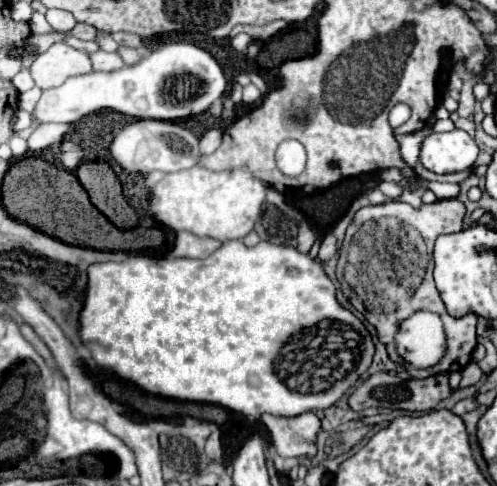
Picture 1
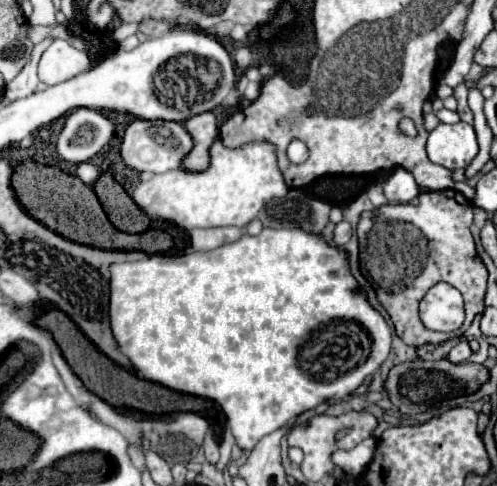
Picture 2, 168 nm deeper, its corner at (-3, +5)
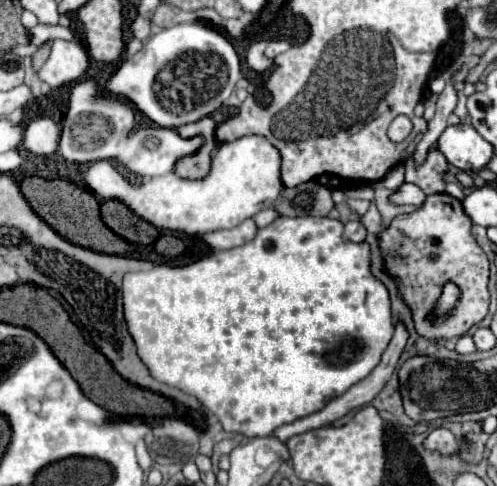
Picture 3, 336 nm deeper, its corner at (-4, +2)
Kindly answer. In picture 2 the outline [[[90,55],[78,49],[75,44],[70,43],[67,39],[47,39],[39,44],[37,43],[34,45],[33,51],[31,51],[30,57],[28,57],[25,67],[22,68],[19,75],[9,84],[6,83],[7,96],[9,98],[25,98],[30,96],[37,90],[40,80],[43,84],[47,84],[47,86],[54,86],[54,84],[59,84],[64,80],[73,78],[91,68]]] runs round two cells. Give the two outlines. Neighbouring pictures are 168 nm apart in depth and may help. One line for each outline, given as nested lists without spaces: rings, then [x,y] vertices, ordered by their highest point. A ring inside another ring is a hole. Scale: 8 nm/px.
[[[52,39],[38,62],[38,78],[47,86],[73,78],[91,68],[90,55],[67,39]]]
[[[50,39],[37,43],[30,53],[30,57],[22,68],[19,75],[7,85],[7,96],[9,98],[25,98],[37,90],[40,84],[38,78],[38,62],[41,59],[44,50],[50,46]]]

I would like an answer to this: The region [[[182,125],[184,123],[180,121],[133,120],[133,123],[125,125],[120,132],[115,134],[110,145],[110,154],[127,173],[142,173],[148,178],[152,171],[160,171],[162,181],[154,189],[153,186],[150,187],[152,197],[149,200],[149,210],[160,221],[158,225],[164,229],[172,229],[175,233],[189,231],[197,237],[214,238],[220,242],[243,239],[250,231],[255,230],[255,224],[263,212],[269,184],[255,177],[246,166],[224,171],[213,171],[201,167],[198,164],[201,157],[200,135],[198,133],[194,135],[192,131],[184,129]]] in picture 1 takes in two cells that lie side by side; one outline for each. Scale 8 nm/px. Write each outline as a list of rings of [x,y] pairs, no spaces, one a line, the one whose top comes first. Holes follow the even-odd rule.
[[[133,120],[133,123],[125,125],[115,134],[110,145],[110,154],[127,173],[142,173],[146,178],[150,177],[149,173],[152,171],[160,171],[159,174],[163,175],[188,169],[198,164],[201,157],[200,135],[194,135],[182,125],[184,123],[180,121]]]
[[[196,164],[183,171],[161,175],[162,181],[150,187],[150,211],[164,229],[189,231],[197,237],[209,237],[220,242],[241,240],[250,231],[263,212],[269,184],[258,179],[249,167],[224,171],[204,169]]]

